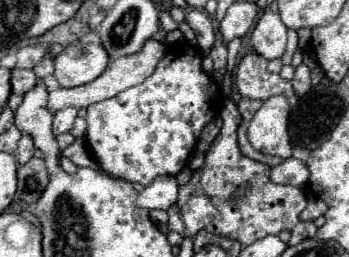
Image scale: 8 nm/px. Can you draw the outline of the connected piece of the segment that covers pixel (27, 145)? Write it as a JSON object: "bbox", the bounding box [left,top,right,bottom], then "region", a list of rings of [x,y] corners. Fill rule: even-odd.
{"bbox":[17,134,35,164],"region":[[[23,134],[21,140],[19,140],[19,154],[17,154],[19,164],[29,162],[31,156],[33,156],[33,150],[35,150],[35,146],[33,146],[33,138],[31,138],[29,134]]]}

